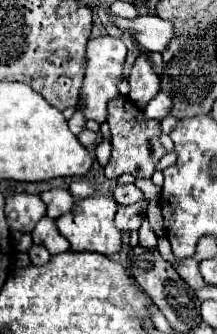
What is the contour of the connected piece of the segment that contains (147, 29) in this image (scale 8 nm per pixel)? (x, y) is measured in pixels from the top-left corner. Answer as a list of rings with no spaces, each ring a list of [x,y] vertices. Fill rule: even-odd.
[[[120,16],[110,18],[118,28],[130,32],[146,52],[164,52],[170,40],[176,36],[172,22],[162,20],[158,16],[138,16],[134,20],[126,20]]]

